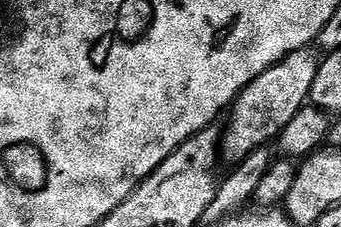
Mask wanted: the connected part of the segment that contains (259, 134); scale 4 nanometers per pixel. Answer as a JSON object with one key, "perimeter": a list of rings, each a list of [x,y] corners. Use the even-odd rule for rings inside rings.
{"perimeter":[[[314,50],[294,51],[253,80],[230,108],[231,120],[227,123],[227,131],[225,127],[221,135],[222,158],[238,161],[258,147],[268,146],[272,141],[278,140],[285,125],[297,117],[301,108],[308,106],[313,77],[317,77],[320,62],[320,56]]]}

